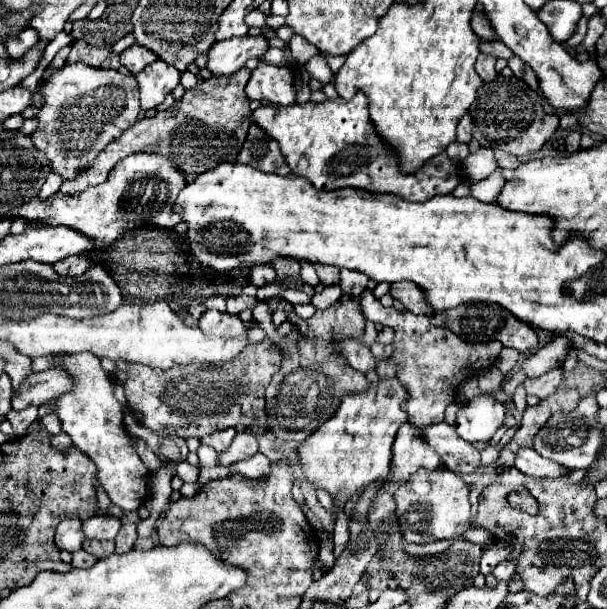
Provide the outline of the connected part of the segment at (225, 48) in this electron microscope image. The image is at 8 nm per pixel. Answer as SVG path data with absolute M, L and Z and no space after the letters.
M231 37L225 41L217 41L209 49L207 57L207 69L215 77L233 75L237 73L243 63L251 57L259 57L267 51L267 39L265 37Z

